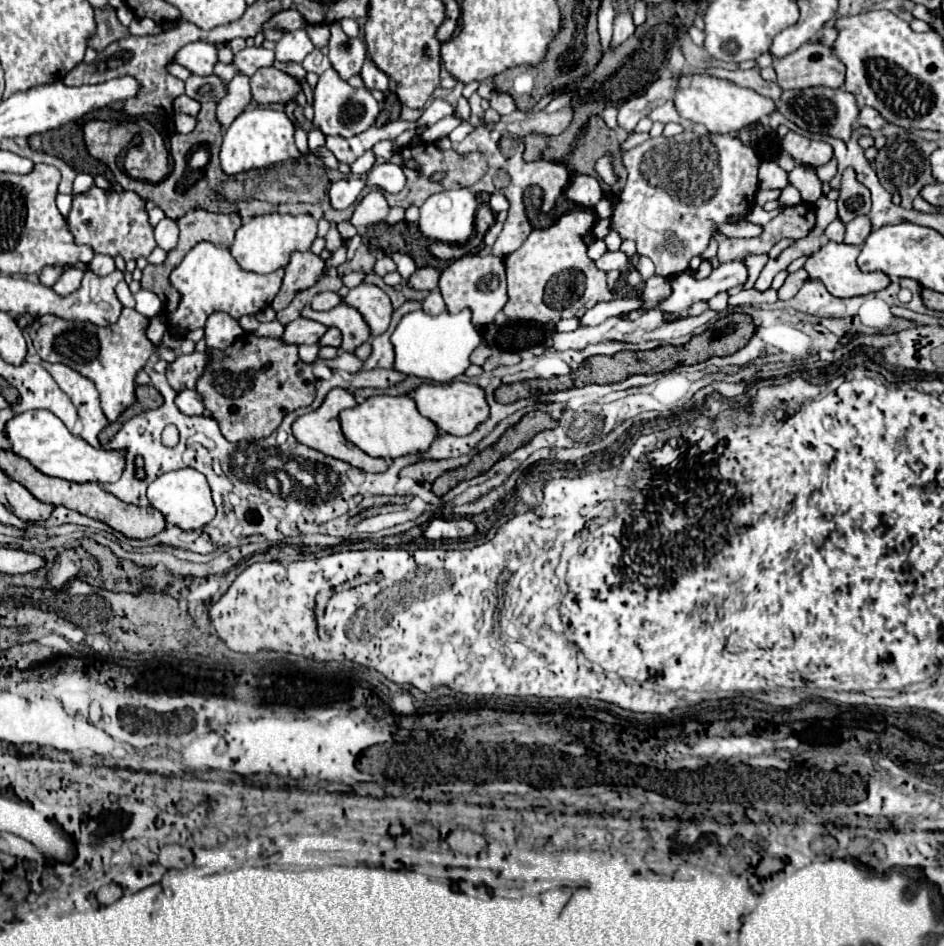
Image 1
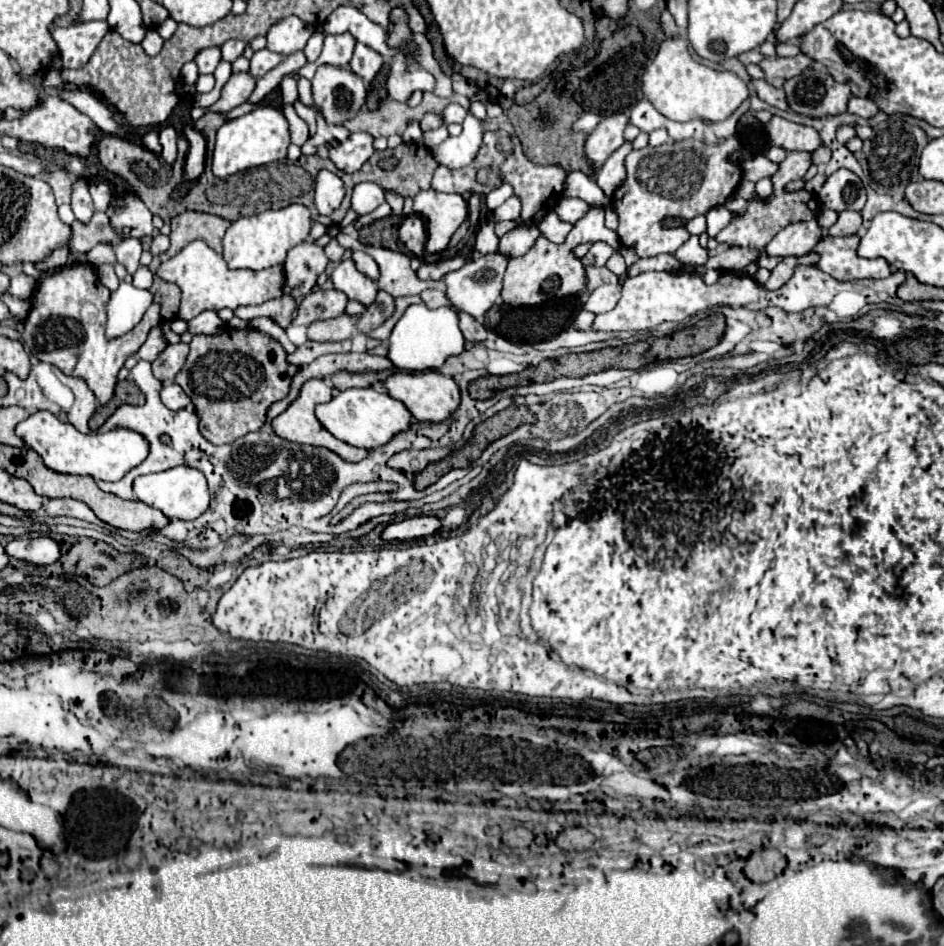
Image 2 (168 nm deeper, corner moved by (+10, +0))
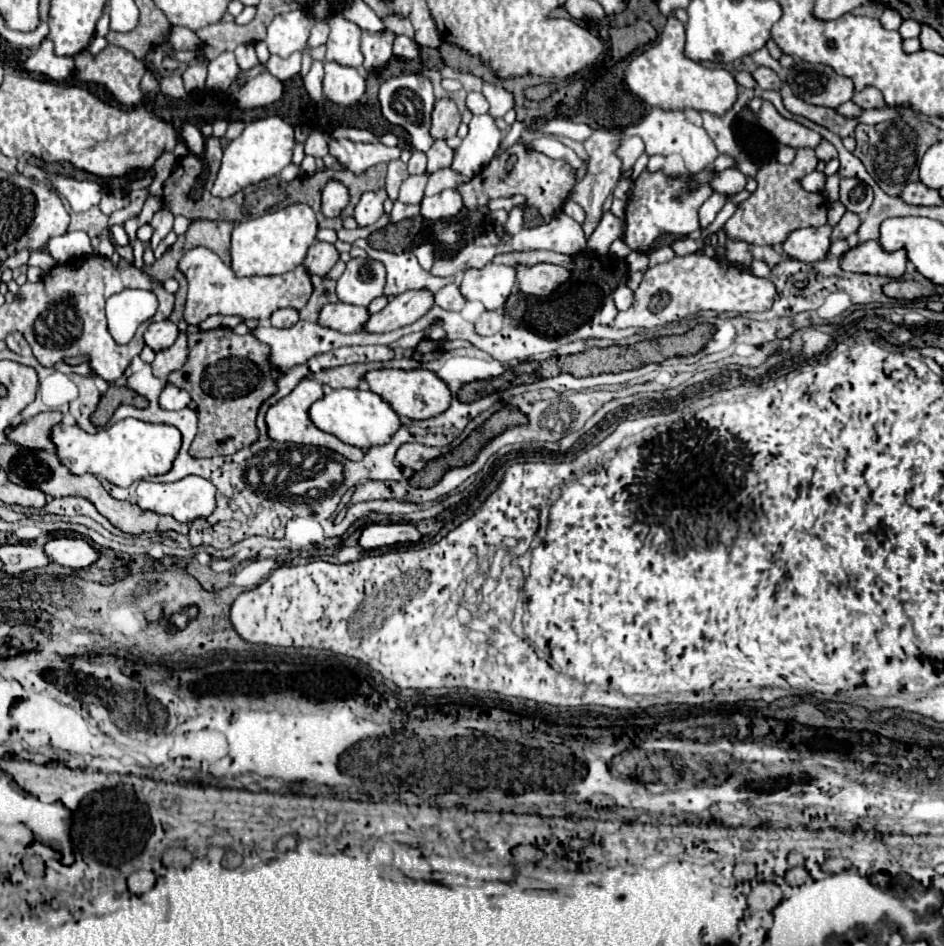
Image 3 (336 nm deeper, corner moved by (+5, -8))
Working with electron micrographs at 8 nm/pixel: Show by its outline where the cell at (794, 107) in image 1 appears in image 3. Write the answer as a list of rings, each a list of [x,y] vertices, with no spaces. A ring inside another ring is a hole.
[[[798,61],[788,69],[786,83],[802,101],[832,109],[850,101],[854,95],[854,83],[848,77],[838,75],[832,67],[820,63]]]

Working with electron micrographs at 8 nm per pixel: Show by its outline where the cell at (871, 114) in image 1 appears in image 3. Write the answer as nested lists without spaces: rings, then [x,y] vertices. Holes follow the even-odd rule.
[[[866,87],[866,89],[858,91],[858,93],[854,93],[852,101],[854,101],[860,109],[874,109],[874,107],[886,105],[882,93],[880,93],[876,87]]]

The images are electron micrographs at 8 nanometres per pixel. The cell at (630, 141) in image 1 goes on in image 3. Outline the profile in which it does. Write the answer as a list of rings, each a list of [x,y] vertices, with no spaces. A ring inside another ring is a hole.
[[[610,211],[604,213],[602,221],[594,229],[594,233],[588,237],[588,251],[592,253],[608,253],[612,241],[620,239],[626,231],[626,223],[618,217],[614,217]]]

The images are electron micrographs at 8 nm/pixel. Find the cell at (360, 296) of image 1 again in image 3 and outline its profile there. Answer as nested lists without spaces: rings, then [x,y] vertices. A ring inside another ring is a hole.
[[[350,259],[346,271],[336,281],[336,297],[342,303],[370,305],[384,291],[386,269],[374,259]]]

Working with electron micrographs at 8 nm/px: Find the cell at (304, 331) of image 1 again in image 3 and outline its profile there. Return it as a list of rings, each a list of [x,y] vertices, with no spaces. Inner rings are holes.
[[[412,289],[392,297],[388,305],[370,317],[366,323],[366,331],[370,333],[386,333],[398,327],[410,325],[424,317],[434,307],[434,293],[428,289]]]

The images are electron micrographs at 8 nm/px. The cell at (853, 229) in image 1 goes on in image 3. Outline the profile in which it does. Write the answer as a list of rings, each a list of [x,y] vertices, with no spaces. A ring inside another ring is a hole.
[[[846,211],[844,217],[840,219],[840,223],[834,227],[832,231],[832,239],[848,239],[850,235],[854,235],[860,227],[860,217],[852,211]]]

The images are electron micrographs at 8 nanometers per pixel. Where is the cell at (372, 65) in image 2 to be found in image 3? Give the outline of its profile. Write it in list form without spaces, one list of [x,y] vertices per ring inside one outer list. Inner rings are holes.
[[[362,31],[362,53],[364,53],[364,67],[366,71],[378,69],[392,57],[392,43],[396,33],[384,31]]]

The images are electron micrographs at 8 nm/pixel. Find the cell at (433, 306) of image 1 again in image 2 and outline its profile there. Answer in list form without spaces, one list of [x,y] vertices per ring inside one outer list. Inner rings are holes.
[[[427,289],[421,293],[421,299],[423,303],[429,307],[429,309],[437,309],[437,307],[443,307],[443,305],[449,305],[449,299],[445,297],[443,291],[439,289]]]

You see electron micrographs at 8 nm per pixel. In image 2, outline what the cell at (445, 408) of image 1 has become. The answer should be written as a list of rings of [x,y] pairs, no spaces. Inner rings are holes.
[[[425,371],[425,373],[395,373],[391,375],[385,383],[389,389],[389,395],[397,401],[401,401],[411,415],[417,421],[425,421],[425,423],[441,423],[445,419],[449,419],[453,415],[453,411],[457,411],[457,407],[461,405],[461,391],[457,387],[457,383],[451,377],[441,375],[439,371]]]

